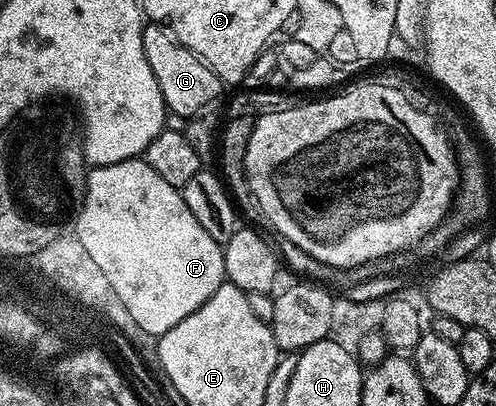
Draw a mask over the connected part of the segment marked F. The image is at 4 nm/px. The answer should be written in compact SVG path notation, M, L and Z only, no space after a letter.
M146 160L118 161L112 165L101 165L92 168L86 174L86 190L82 194L81 200L83 200L83 206L79 209L79 218L73 221L74 236L79 236L78 248L92 256L94 262L97 263L97 267L101 267L102 274L108 279L109 285L117 293L117 299L125 305L129 315L133 315L134 322L142 330L151 332L155 338L160 338L165 331L177 327L177 323L181 323L181 319L193 315L193 311L197 311L202 307L224 285L223 246L217 244L213 239L213 235L209 235L209 231L205 231L205 227L201 227L201 223L197 223L193 211L189 211L189 207L185 203L182 192L176 186L165 183L165 179L161 179L161 175L157 175L157 171L153 171L153 167L149 167Z

